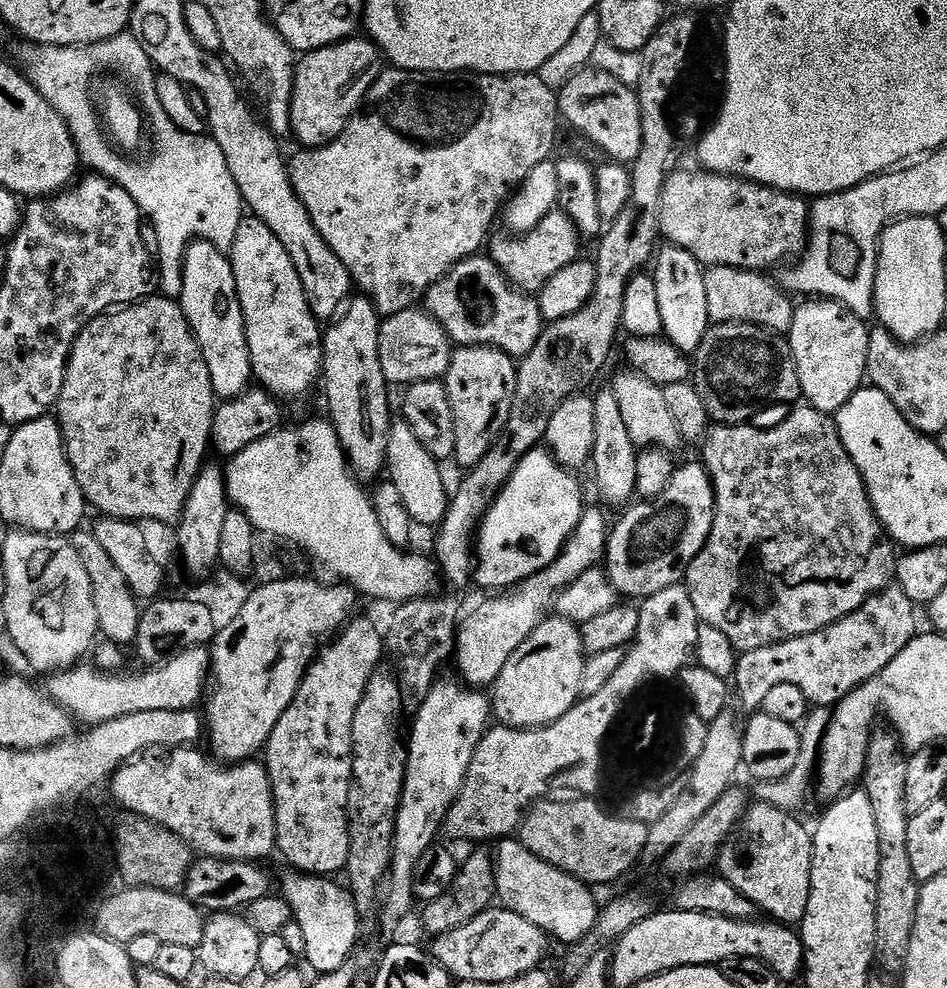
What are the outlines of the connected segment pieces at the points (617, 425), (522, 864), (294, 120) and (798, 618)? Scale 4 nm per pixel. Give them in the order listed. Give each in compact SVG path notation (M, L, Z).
M615 391L595 393L594 396L594 446L590 461L590 473L600 487L603 503L633 503L638 482L638 449L630 438L630 430L626 430L626 418L622 418L622 406L618 406Z
M505 839L500 846L500 849L495 849L494 863L496 891L503 907L522 914L522 918L534 922L534 926L548 933L553 941L561 940L564 946L586 938L586 934L594 930L601 905L596 904L596 896L592 893L595 891L589 885L566 874L561 868L550 866L550 862L526 850L519 839Z
M367 38L344 40L341 44L331 44L299 57L290 102L290 126L301 149L321 148L344 133L353 116L361 111L368 91L380 76L380 60L380 49Z
M807 402L797 403L789 412L792 413L777 428L752 428L756 426L751 423L713 427L702 445L702 451L704 451L702 463L708 469L716 494L716 517L706 546L688 567L686 587L692 596L701 621L722 630L722 634L730 638L730 642L740 654L759 648L768 648L772 644L802 634L814 634L854 614L871 596L876 596L883 588L889 587L896 574L898 556L897 553L892 553L893 541L872 509L872 503L858 466L854 466L854 462L846 454L846 446L842 446L842 438L836 429L835 419L829 413L818 410Z

